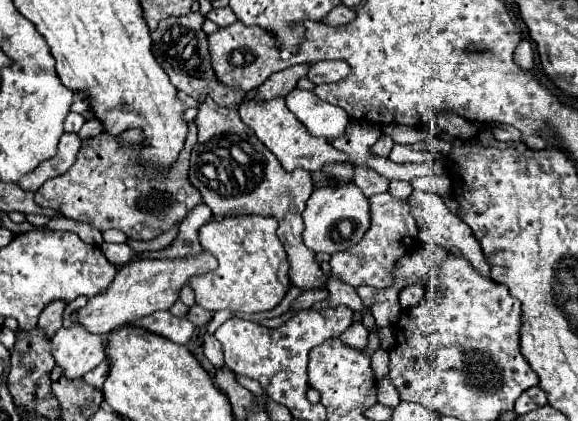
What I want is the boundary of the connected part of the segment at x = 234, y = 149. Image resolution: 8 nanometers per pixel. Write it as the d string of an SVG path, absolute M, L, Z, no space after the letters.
M209 97L197 105L195 125L199 129L199 141L191 151L191 169L189 181L201 191L205 205L211 207L213 215L273 215L279 219L279 241L289 255L289 279L301 289L313 289L327 281L327 275L321 271L303 241L303 209L307 199L313 193L311 173L305 169L285 171L279 165L279 159L251 133L251 129L239 119L237 109L227 109L215 105Z

